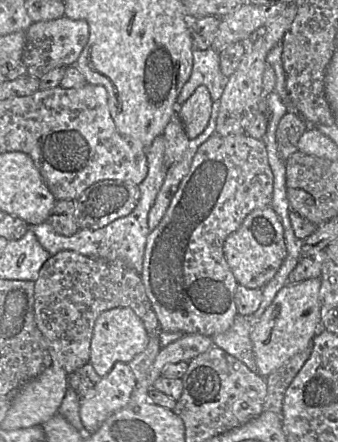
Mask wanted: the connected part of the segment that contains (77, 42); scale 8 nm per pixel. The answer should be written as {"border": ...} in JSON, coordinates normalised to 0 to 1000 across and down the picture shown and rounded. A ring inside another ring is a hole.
{"border":[[[186,36],[172,43],[98,50],[74,77],[62,136],[77,152],[77,165],[118,179],[160,154],[222,147],[260,93],[263,59],[251,45],[213,45]]]}

